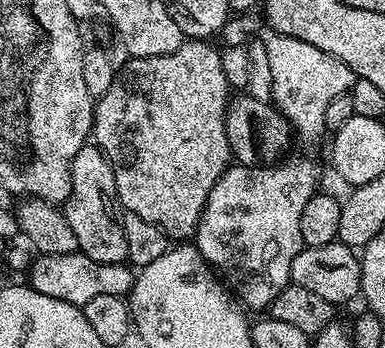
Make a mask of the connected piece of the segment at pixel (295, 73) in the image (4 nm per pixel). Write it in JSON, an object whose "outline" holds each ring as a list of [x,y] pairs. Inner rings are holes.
{"outline":[[[274,34],[265,39],[269,69],[272,71],[271,99],[273,105],[290,122],[291,131],[306,142],[314,142],[327,133],[326,113],[328,104],[336,96],[347,93],[354,85],[356,76],[336,56],[320,52],[313,44],[304,44],[292,36]]]}

